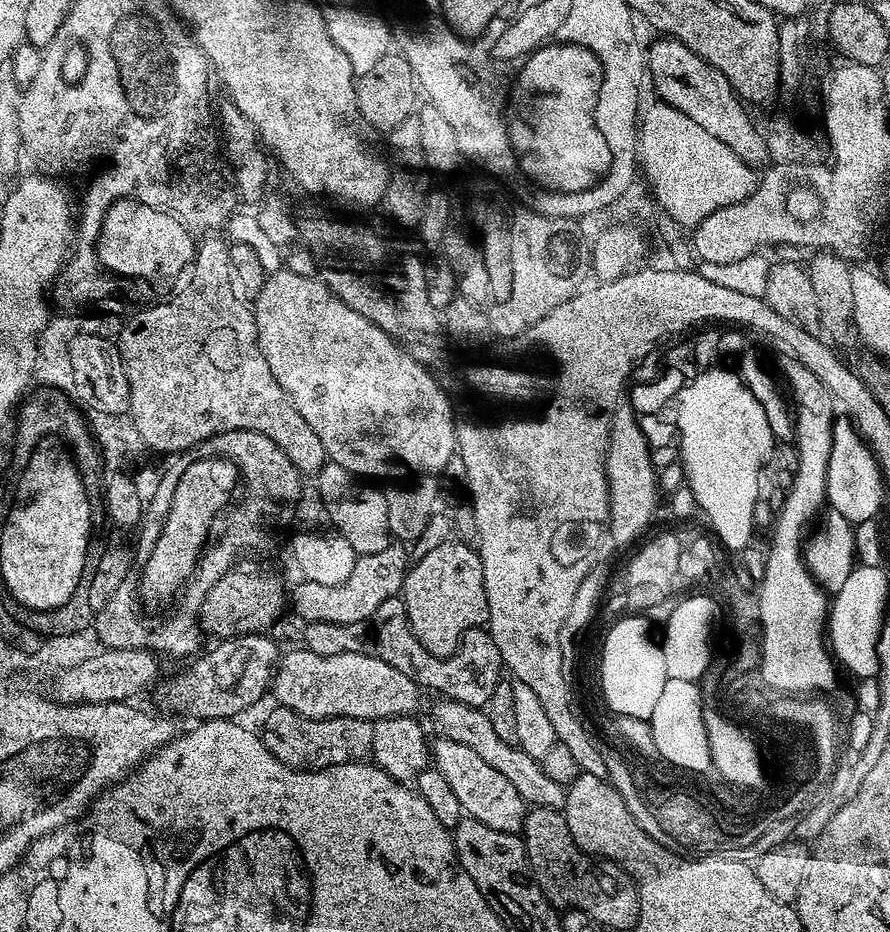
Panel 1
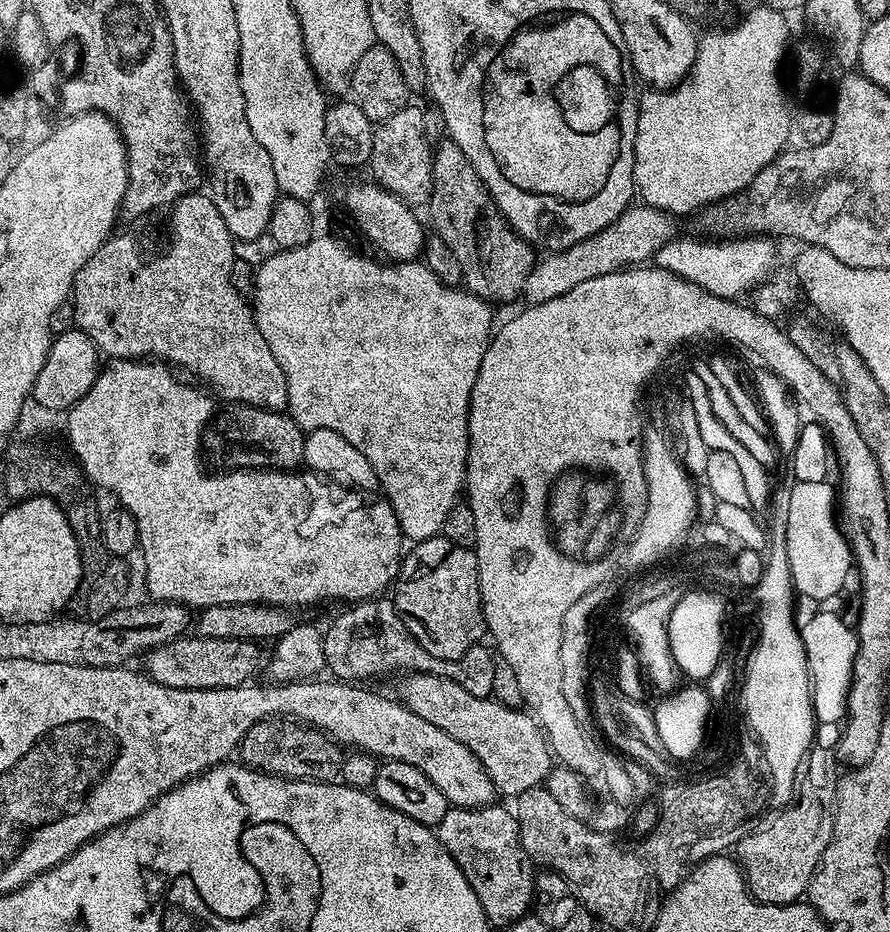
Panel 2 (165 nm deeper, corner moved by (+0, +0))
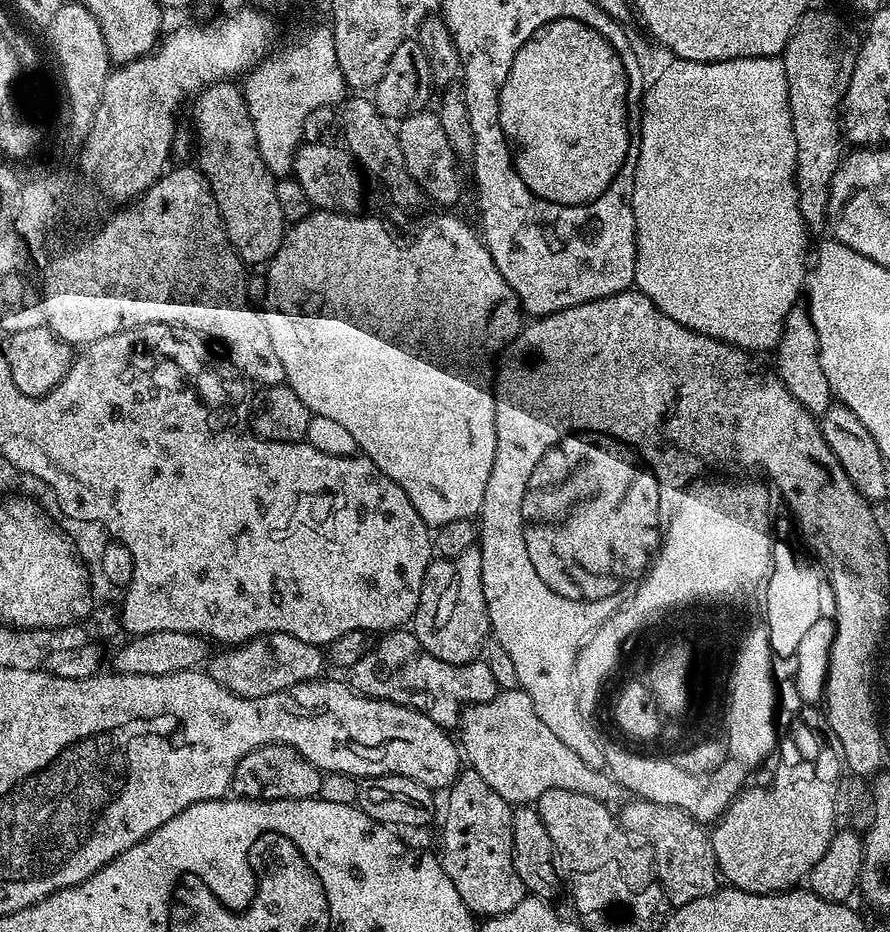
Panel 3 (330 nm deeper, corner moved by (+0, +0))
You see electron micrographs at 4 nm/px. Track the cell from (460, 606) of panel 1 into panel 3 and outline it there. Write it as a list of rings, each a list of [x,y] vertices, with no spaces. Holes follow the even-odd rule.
[[[474,546],[457,556],[433,559],[424,575],[422,594],[418,598],[416,613],[411,618],[410,630],[421,646],[442,662],[470,664],[481,655],[484,642],[490,636],[490,625],[486,598],[482,590],[482,554],[479,547]]]

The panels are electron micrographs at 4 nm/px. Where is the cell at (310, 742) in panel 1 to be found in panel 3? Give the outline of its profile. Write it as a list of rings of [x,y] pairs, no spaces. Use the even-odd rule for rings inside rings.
[[[267,744],[258,750],[250,750],[250,754],[246,754],[242,762],[238,762],[232,775],[230,792],[233,797],[242,800],[311,800],[319,797],[321,779],[320,769],[302,758],[298,748],[292,748],[289,744]]]

